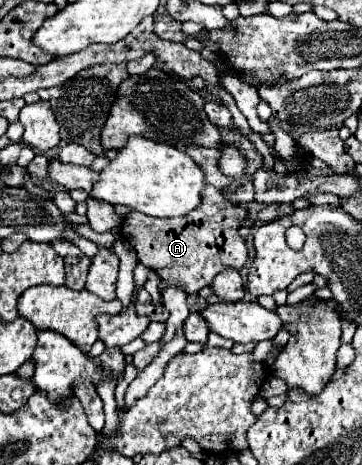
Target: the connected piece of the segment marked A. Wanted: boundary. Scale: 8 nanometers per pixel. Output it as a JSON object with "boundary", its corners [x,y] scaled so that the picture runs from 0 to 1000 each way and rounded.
{"boundary":[[[566,398],[561,432],[544,449],[533,449],[533,458],[478,471],[439,471],[367,454],[340,471],[334,505],[378,540],[384,566],[423,578],[450,609],[489,609],[517,630],[544,630],[577,613],[610,578],[666,578],[677,570],[682,531],[655,501],[677,467],[682,454],[671,445],[649,445],[627,432],[599,402]]]}

